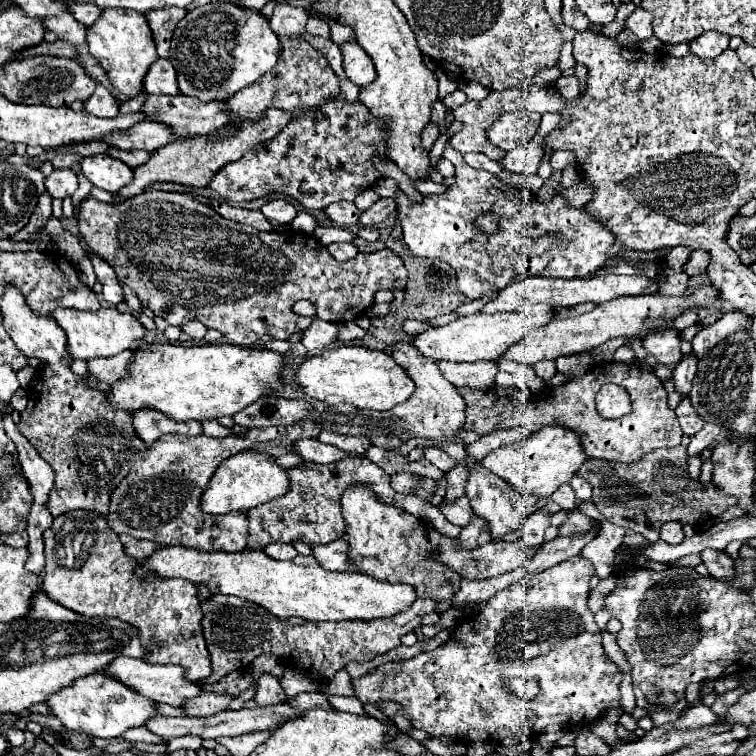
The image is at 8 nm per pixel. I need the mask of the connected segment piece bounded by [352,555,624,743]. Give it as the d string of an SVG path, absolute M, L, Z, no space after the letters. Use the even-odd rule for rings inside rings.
M576 555L534 577L522 577L518 583L498 591L482 603L480 613L462 621L448 641L434 651L420 653L412 659L384 663L366 675L352 679L354 697L358 697L362 705L394 701L402 707L414 729L432 737L444 735L464 743L496 743L504 737L534 737L548 725L592 723L606 709L620 707L618 687L624 679L618 665L606 655L600 627L586 605L592 575L594 565L582 555ZM508 677L534 679L540 685L540 693L534 699L520 699L504 687L504 679Z

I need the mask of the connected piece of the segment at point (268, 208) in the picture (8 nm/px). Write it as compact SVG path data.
M274 199L274 201L268 201L264 207L262 207L262 213L272 221L278 221L278 223L292 223L292 219L296 217L296 207L286 201L286 199Z

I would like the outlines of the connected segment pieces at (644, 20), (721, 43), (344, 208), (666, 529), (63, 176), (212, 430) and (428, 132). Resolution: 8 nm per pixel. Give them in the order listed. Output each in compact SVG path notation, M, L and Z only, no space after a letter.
M638 7L630 17L628 17L628 29L638 37L638 39L648 39L654 35L652 31L652 13Z
M708 31L708 33L702 33L696 41L690 43L690 51L696 57L700 57L700 59L714 59L722 51L728 49L728 43L730 43L728 35L720 35L716 31Z
M336 201L332 205L328 205L324 209L324 215L336 223L338 227L342 229L348 229L352 225L358 225L358 217L360 217L360 211L354 203L348 203L348 201Z
M668 521L662 525L662 533L660 533L660 539L666 541L666 543L672 543L672 545L678 545L684 541L684 531L682 531L682 525L676 523L676 521Z
M56 169L52 171L50 177L46 177L44 185L52 199L64 199L78 189L78 179L76 179L76 173L70 169Z
M202 421L204 425L204 435L208 437L228 437L228 435L236 435L232 429L222 427L218 421Z
M430 121L430 123L422 129L420 137L422 137L422 149L428 151L428 149L432 149L432 145L436 143L436 139L440 137L440 127L438 127L434 121Z

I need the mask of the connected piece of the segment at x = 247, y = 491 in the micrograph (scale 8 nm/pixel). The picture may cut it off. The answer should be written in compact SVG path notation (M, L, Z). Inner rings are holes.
M242 451L224 459L208 481L206 491L200 497L200 511L208 515L226 515L248 511L256 505L268 503L276 497L282 497L288 491L288 473L284 467L276 465L274 459L254 451Z

